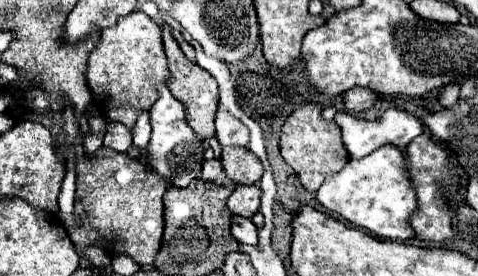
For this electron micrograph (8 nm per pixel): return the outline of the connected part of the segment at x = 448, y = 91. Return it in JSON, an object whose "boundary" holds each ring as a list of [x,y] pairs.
{"boundary":[[[450,83],[450,85],[440,89],[438,101],[440,101],[442,107],[452,107],[458,101],[458,95],[460,95],[460,85],[458,83]]]}

